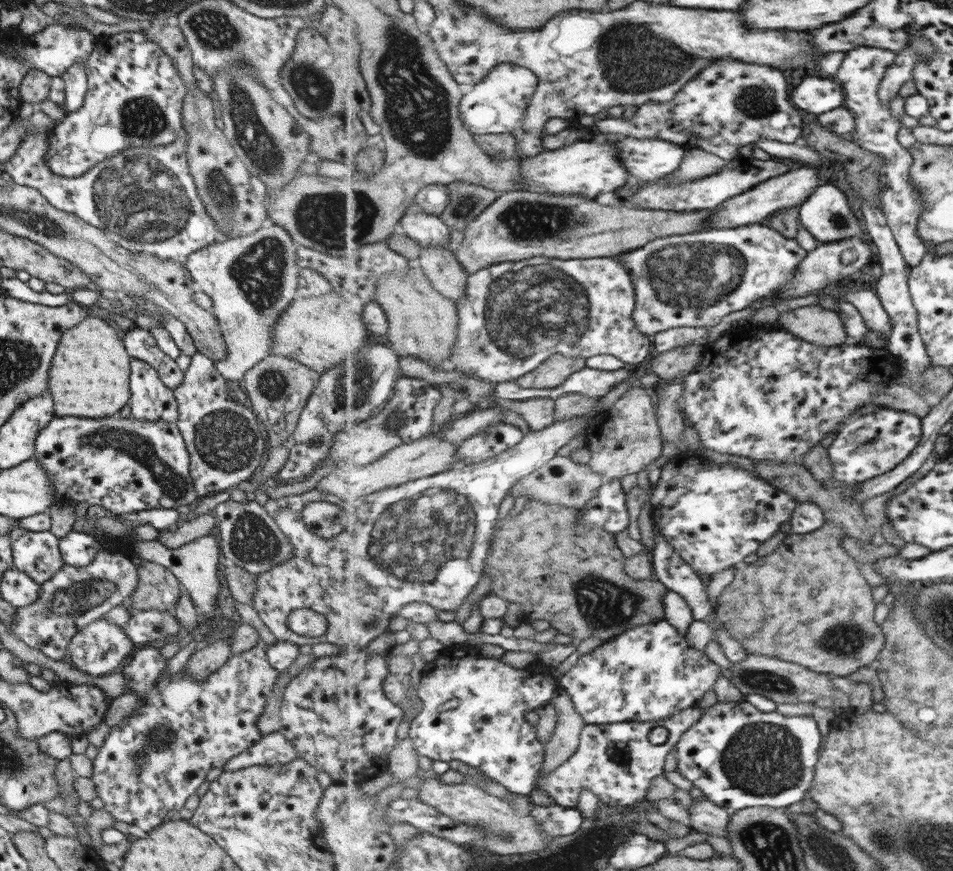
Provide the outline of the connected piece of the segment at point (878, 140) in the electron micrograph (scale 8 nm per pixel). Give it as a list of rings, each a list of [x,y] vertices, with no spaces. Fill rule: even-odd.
[[[874,46],[854,48],[846,53],[843,64],[837,69],[835,79],[844,87],[847,100],[845,106],[854,111],[856,116],[853,140],[863,148],[886,158],[886,164],[878,170],[882,182],[881,206],[907,265],[913,268],[917,267],[928,254],[925,242],[918,235],[919,218],[923,215],[925,206],[921,198],[922,192],[911,174],[913,155],[898,139],[898,132],[903,127],[901,121],[893,117],[888,104],[884,104],[878,95],[881,81],[885,78],[887,70],[895,64],[896,58],[897,52],[884,48]]]

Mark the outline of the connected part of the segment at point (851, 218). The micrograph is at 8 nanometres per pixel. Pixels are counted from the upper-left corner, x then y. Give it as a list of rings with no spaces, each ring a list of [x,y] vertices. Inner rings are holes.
[[[824,182],[818,186],[803,205],[799,206],[800,224],[819,243],[841,242],[849,238],[857,238],[863,232],[865,220],[859,224],[859,218],[853,214],[847,196],[833,183]]]

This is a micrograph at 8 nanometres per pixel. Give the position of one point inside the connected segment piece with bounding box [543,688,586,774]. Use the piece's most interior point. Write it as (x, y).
(565, 741)

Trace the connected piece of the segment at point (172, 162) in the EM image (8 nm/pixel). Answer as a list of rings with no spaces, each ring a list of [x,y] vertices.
[[[29,131],[19,142],[19,145],[16,148],[16,151],[7,159],[3,161],[3,170],[7,172],[10,176],[13,183],[28,186],[38,190],[41,193],[41,197],[47,200],[47,203],[53,208],[61,210],[65,213],[73,214],[77,216],[81,221],[87,222],[90,226],[101,230],[101,233],[106,234],[106,236],[113,243],[116,243],[119,247],[125,248],[129,253],[140,253],[141,255],[148,255],[151,257],[159,258],[161,260],[173,260],[174,262],[179,263],[179,265],[185,265],[186,258],[191,255],[191,253],[197,252],[199,249],[205,249],[209,245],[219,240],[227,240],[219,237],[221,232],[217,232],[217,226],[215,226],[215,220],[209,218],[209,214],[203,210],[203,204],[196,198],[196,188],[192,176],[188,171],[188,158],[186,157],[186,136],[179,134],[178,137],[165,147],[160,146],[148,146],[147,148],[143,147],[132,147],[118,152],[115,156],[107,158],[98,162],[95,166],[92,166],[84,172],[81,176],[75,178],[65,178],[61,175],[53,174],[50,171],[50,168],[46,165],[45,162],[45,153],[49,149],[50,140],[48,137],[51,137],[49,134],[44,136],[41,133],[35,131]]]

